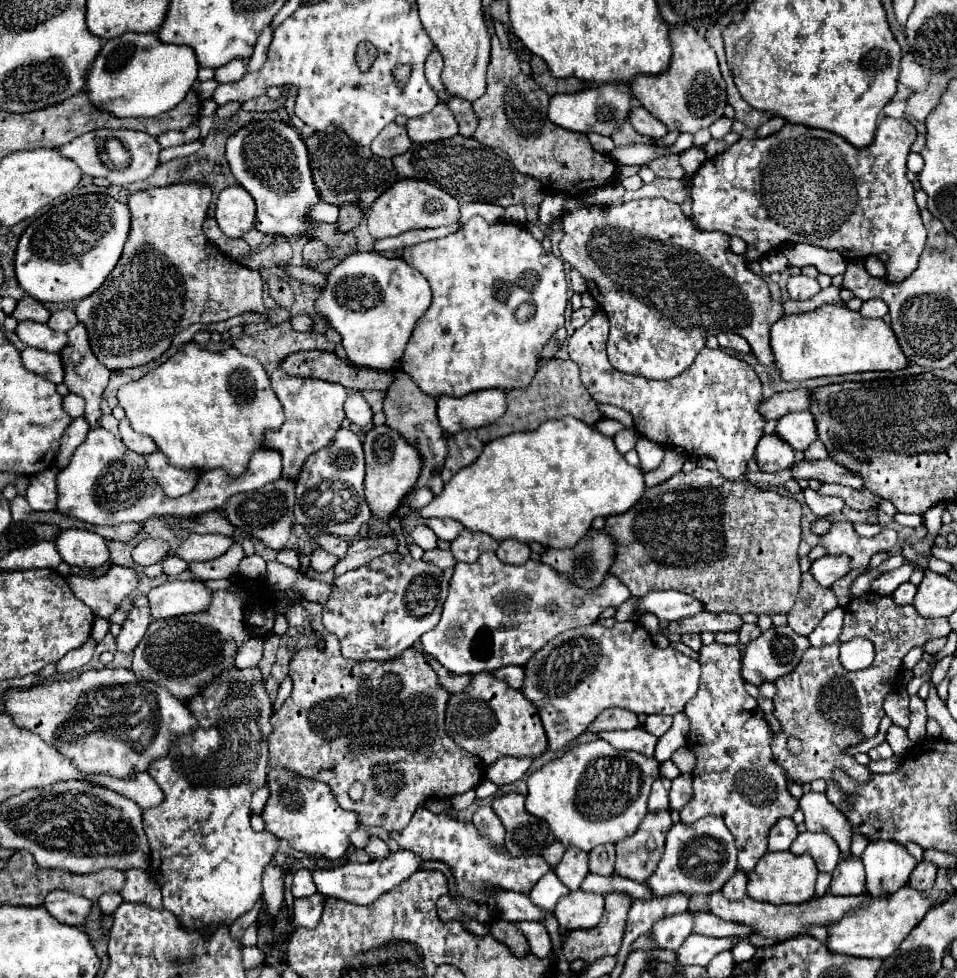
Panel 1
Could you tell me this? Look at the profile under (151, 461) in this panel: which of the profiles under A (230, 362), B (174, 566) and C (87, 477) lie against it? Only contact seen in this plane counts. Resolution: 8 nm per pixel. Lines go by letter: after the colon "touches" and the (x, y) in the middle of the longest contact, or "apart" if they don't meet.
A: touches (174, 466)
B: apart
C: touches (159, 485)

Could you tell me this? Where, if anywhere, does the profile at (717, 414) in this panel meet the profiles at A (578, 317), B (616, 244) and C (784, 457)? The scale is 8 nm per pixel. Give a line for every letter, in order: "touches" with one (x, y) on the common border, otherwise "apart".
A: touches (587, 321)
B: touches (633, 373)
C: touches (757, 445)

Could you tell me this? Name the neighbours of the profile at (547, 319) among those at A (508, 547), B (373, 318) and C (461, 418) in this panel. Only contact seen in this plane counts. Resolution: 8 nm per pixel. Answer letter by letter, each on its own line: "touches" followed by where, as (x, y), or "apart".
A: apart
B: touches (424, 312)
C: touches (471, 391)

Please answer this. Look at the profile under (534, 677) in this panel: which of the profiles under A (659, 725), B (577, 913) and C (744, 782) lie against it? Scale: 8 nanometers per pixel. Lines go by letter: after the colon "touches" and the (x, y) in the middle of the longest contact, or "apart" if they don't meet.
A: touches (661, 714)
B: apart
C: touches (698, 686)

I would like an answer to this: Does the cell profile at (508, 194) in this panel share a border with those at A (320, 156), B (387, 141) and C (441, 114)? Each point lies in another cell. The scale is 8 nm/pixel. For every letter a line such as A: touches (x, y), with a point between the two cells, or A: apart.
A: touches (394, 169)
B: touches (404, 152)
C: touches (435, 141)

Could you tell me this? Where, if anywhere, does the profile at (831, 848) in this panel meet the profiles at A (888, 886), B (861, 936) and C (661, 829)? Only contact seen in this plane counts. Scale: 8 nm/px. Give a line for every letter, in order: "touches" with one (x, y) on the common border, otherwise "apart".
A: apart
B: apart
C: apart

